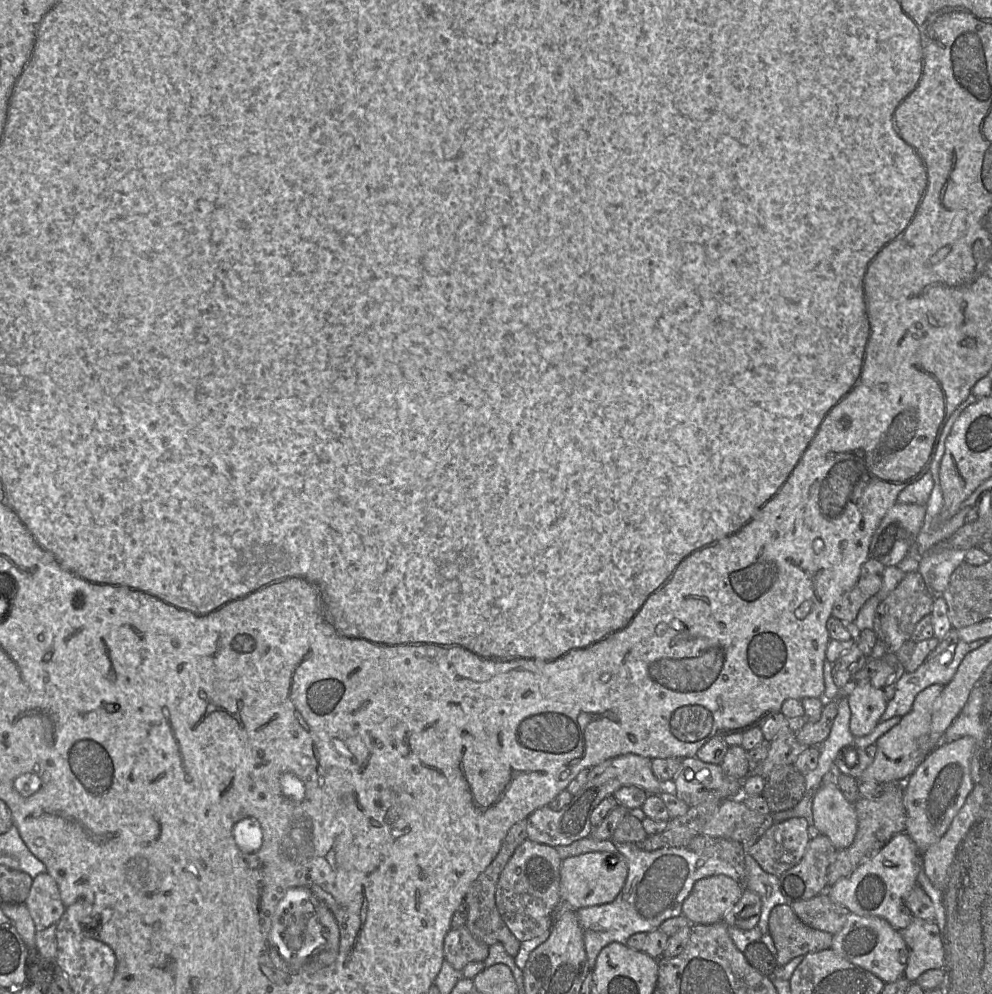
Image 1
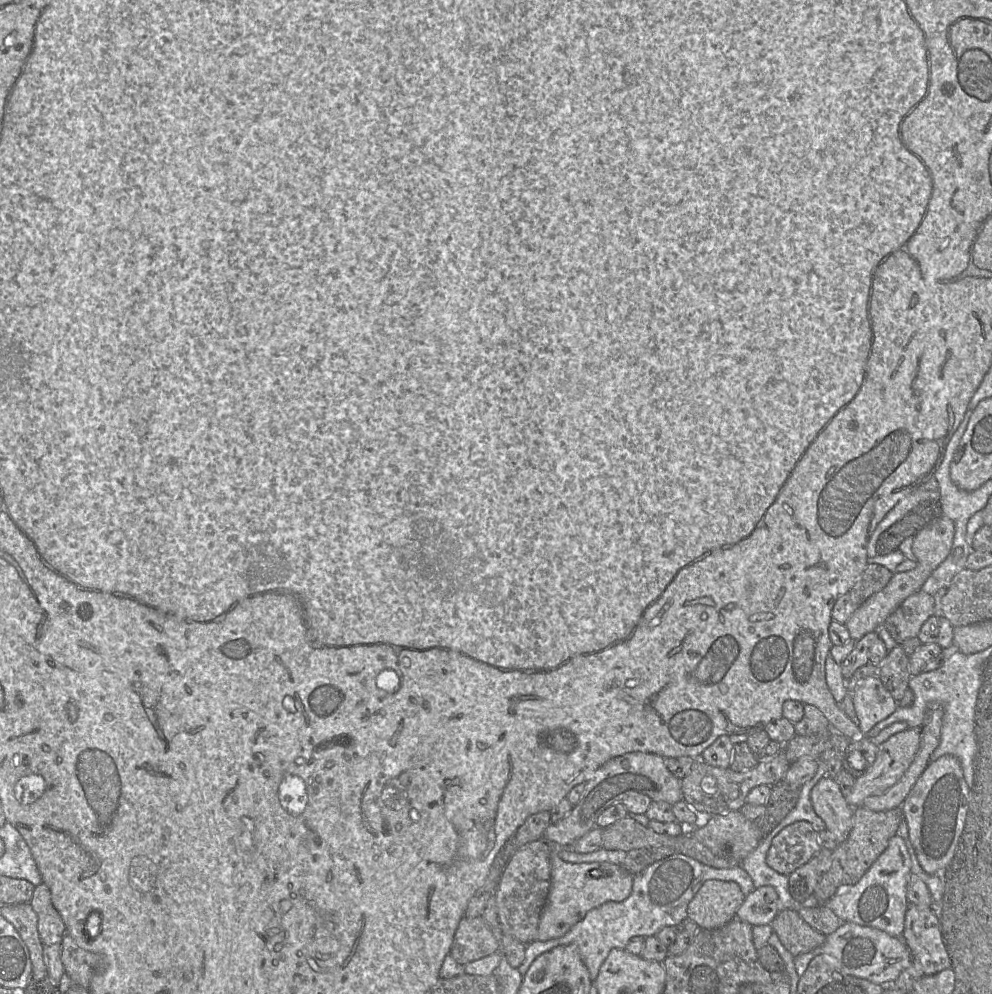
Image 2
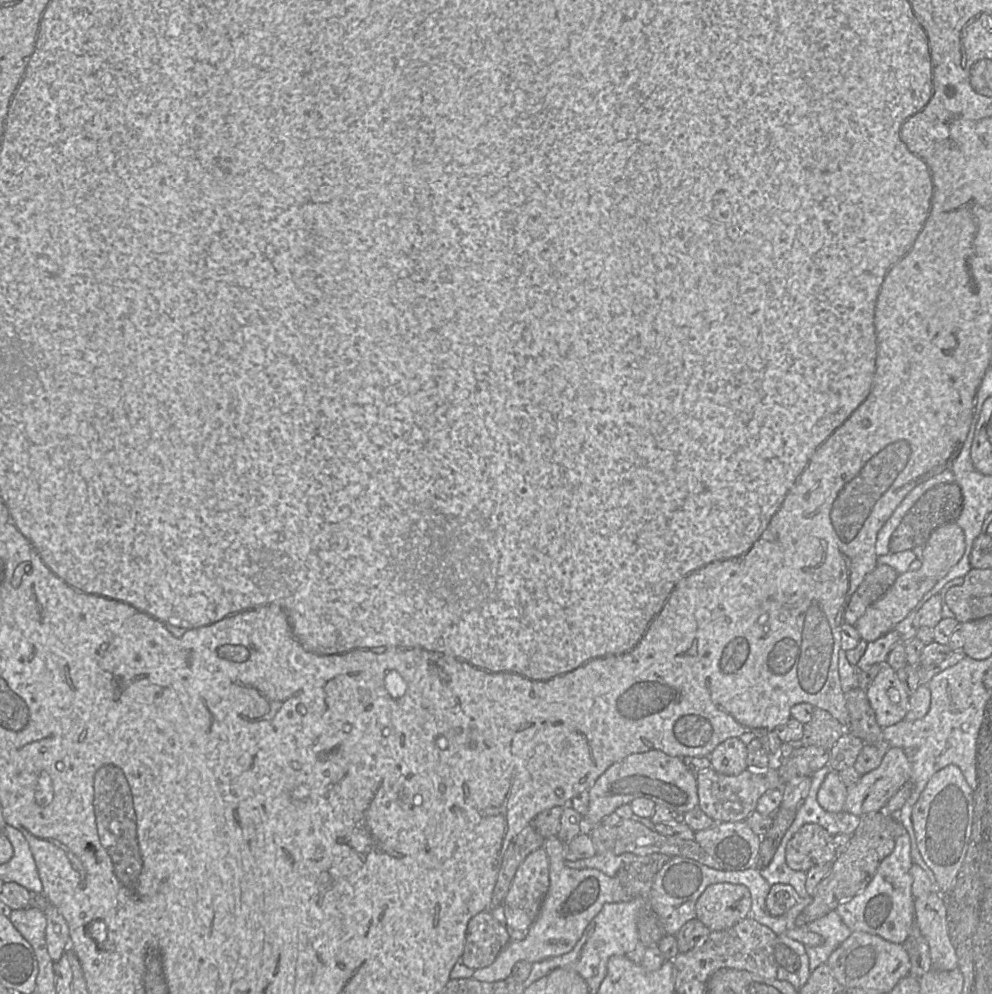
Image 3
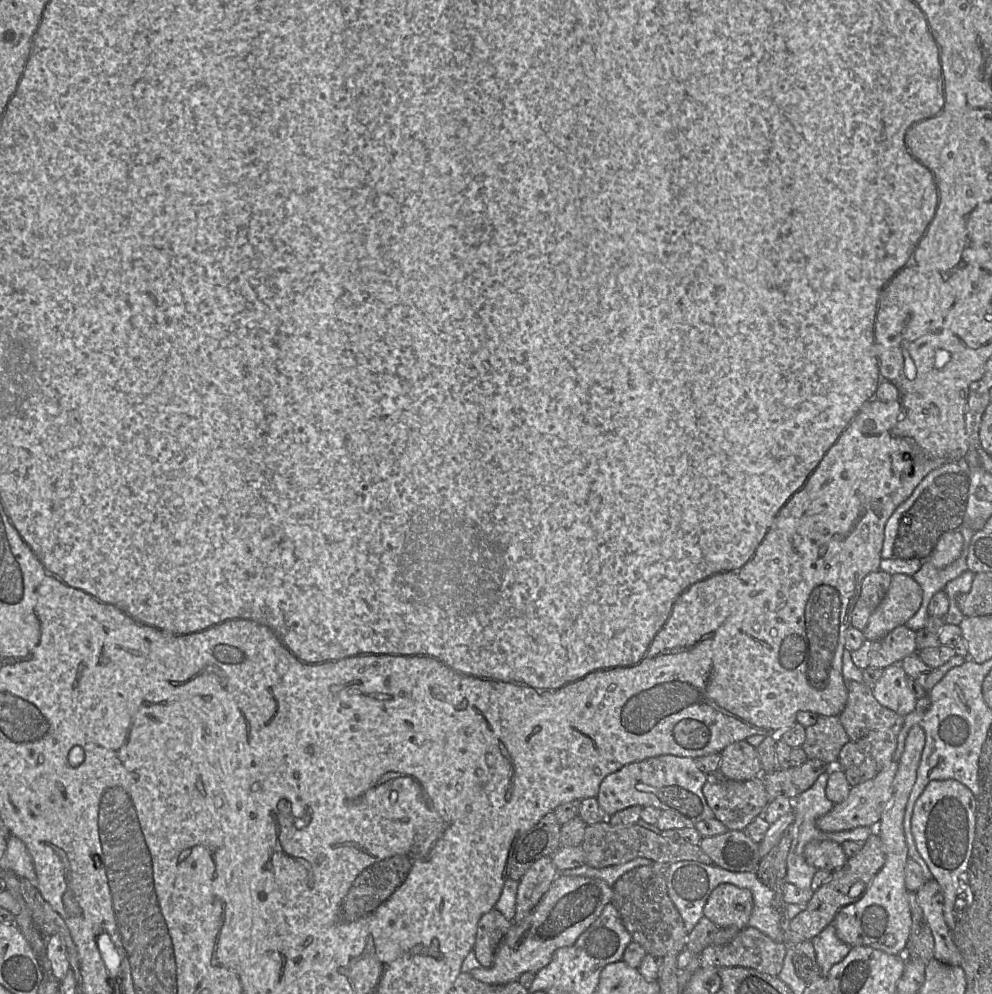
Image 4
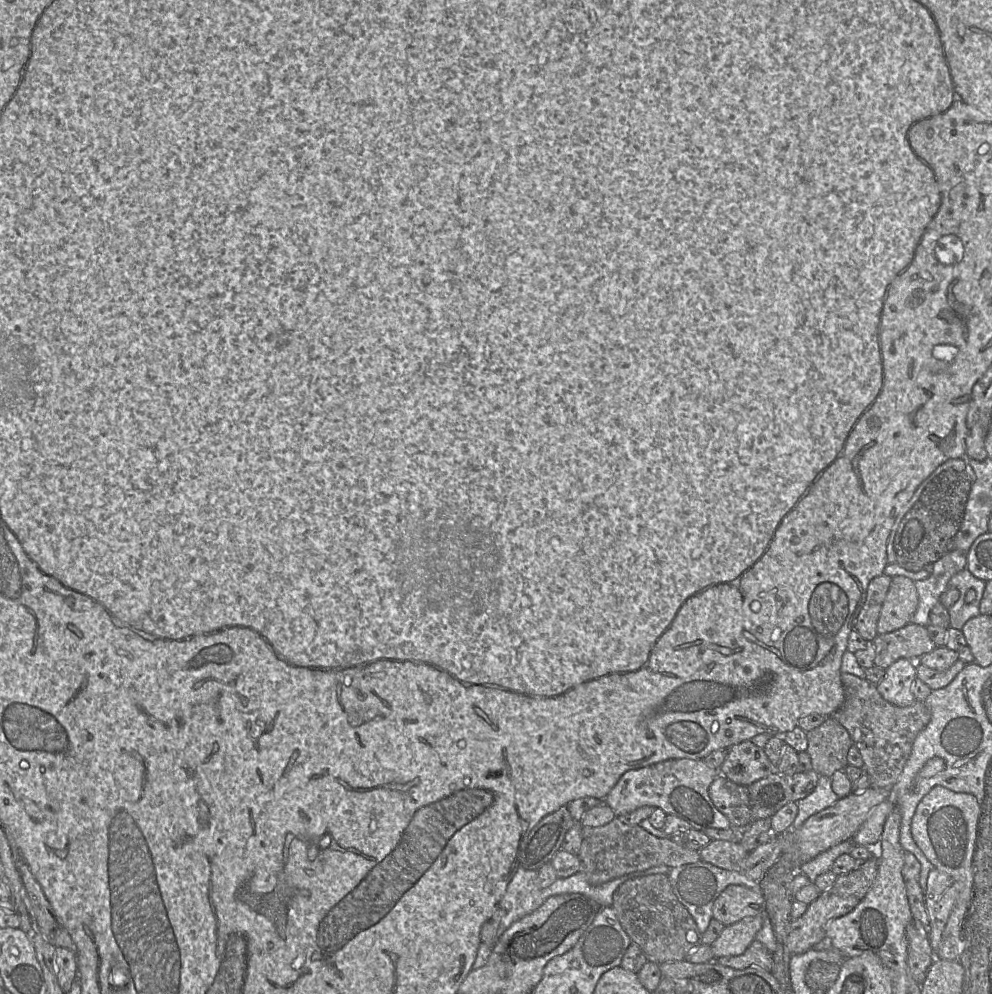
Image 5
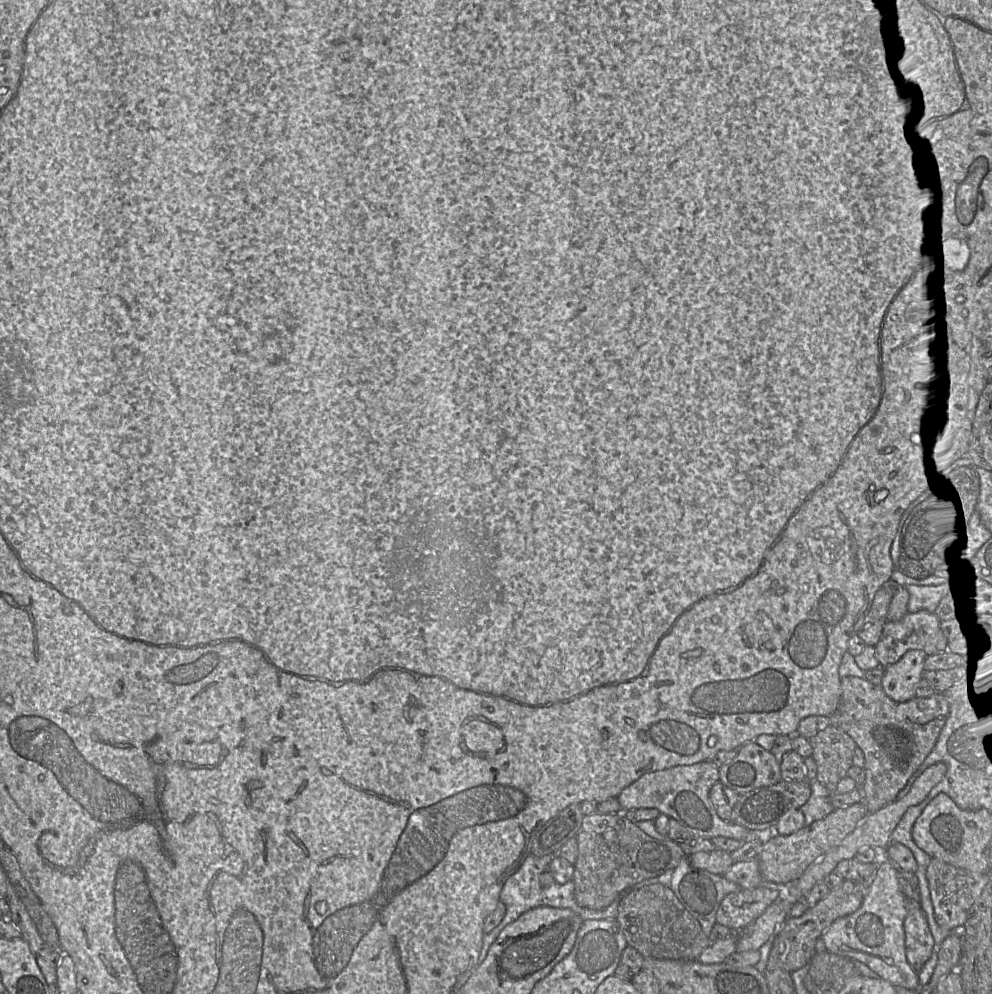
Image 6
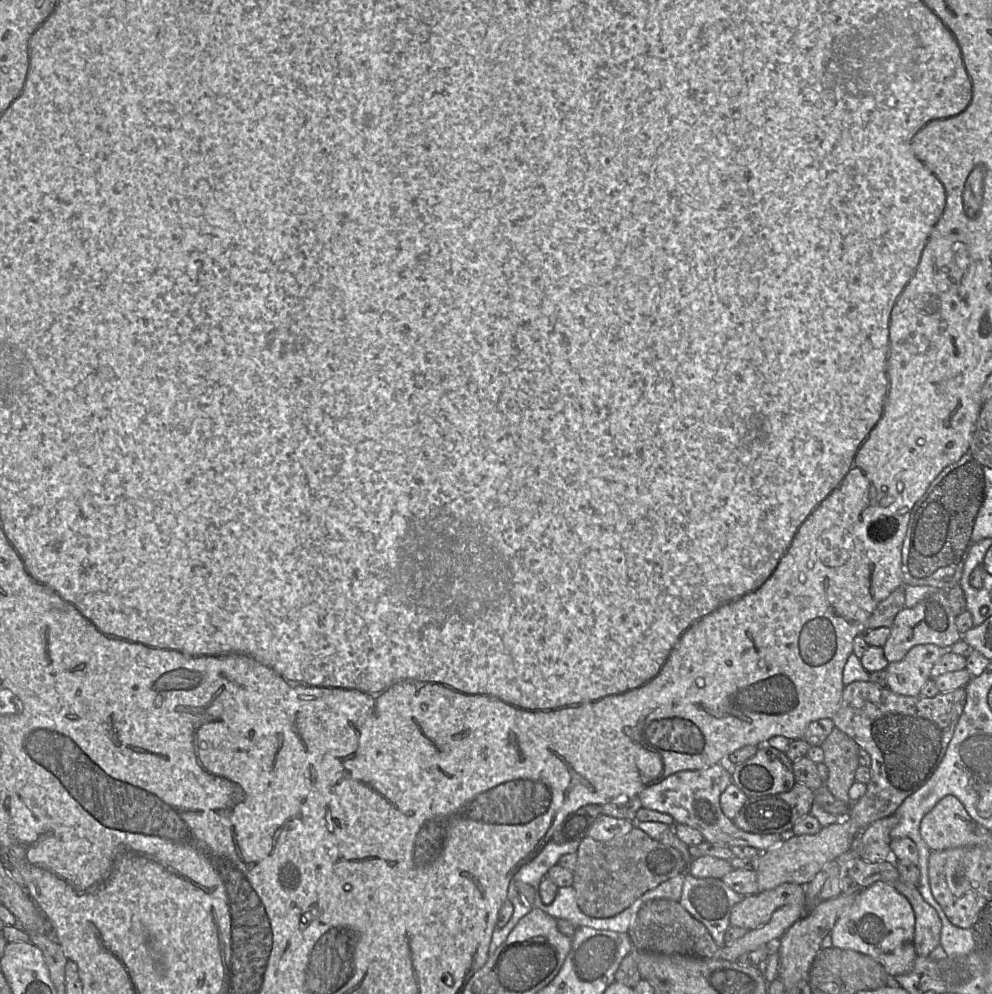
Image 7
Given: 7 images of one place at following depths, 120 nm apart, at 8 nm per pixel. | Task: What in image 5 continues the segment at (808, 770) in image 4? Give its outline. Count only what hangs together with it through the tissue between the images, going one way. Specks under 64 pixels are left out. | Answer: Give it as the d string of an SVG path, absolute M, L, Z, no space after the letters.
M813 769L792 775L773 772L748 787L753 820L768 819L789 802L809 795L820 775Z

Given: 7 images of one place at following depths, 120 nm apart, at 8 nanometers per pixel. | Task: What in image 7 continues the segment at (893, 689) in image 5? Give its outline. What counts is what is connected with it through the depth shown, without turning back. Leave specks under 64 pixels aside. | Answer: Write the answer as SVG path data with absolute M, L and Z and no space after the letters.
M934 644L912 647L901 661L888 664L886 687L905 696L920 695L921 688L931 679L932 667L949 649Z

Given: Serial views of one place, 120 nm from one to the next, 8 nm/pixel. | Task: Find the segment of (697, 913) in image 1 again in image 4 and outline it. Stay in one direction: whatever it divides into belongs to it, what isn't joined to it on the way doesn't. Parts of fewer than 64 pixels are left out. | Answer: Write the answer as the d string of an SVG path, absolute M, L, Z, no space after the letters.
M721 883L708 897L703 915L719 928L742 929L748 925L752 909L753 896L748 889Z

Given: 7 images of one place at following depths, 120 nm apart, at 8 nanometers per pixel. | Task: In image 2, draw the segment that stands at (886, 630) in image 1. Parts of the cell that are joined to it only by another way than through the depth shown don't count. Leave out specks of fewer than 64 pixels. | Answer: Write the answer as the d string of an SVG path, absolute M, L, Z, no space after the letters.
M920 590L906 598L882 625L898 644L902 644L918 636L923 624L934 615L934 607L934 596Z

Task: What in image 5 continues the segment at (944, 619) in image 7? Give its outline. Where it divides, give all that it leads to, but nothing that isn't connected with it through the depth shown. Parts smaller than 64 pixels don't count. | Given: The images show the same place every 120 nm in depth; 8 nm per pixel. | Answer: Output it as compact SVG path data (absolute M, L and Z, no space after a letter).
M910 622L906 626L878 634L873 644L875 647L874 666L887 669L901 658L916 660L931 652L936 645L929 637L927 627Z

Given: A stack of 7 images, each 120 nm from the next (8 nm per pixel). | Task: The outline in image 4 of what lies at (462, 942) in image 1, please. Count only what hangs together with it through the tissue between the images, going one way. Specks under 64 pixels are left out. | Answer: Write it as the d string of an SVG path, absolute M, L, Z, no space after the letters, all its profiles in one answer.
M495 908L483 914L479 919L472 951L482 967L492 966L495 951L512 925L513 922L506 919Z

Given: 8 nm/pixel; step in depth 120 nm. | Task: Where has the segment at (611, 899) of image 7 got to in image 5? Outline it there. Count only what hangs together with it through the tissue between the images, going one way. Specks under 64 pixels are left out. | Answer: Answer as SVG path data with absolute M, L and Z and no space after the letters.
M617 817L602 826L583 827L578 857L579 872L582 872L592 885L601 885L626 874L655 866L666 865L673 868L701 860L699 851L680 846L670 837L658 838L639 824L624 824Z

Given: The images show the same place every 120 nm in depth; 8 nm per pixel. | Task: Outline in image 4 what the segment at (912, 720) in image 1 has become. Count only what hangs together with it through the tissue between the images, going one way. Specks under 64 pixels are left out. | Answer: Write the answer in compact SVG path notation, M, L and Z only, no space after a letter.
M893 760L888 767L879 770L874 778L851 787L844 801L835 804L829 812L816 820L817 828L824 832L838 832L857 827L876 827L891 800L897 770L898 763Z

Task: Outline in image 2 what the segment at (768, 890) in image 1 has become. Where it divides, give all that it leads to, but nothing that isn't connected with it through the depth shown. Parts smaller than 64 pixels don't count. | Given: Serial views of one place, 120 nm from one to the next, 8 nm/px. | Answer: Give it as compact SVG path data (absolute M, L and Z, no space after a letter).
M779 825L764 836L757 848L746 856L741 867L748 873L755 888L772 886L778 895L778 910L796 909L796 902L789 893L787 875L780 874L770 868L766 863L766 855L772 839L779 833Z

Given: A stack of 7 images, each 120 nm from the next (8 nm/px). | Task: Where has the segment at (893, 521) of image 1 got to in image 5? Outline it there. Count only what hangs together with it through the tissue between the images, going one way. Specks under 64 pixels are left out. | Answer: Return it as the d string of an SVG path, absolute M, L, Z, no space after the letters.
M965 458L950 459L938 466L899 512L887 542L887 562L894 563L895 551L896 563L916 572L952 550L952 539L963 520L974 480L975 474Z

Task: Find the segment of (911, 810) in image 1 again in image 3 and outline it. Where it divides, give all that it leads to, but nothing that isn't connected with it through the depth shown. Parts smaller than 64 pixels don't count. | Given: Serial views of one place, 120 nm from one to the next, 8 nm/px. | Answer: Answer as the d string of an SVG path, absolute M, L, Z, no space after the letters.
M948 765L930 778L912 808L917 847L935 875L935 890L943 896L952 891L968 850L974 816L973 796L973 791L960 768Z

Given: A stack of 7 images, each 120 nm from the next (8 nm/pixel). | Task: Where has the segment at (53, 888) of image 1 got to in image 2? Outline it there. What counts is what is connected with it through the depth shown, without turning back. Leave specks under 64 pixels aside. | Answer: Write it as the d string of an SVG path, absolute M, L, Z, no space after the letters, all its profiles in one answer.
M45 883L35 887L29 903L38 916L38 932L42 944L61 943L66 934L66 926L52 903L51 892Z

